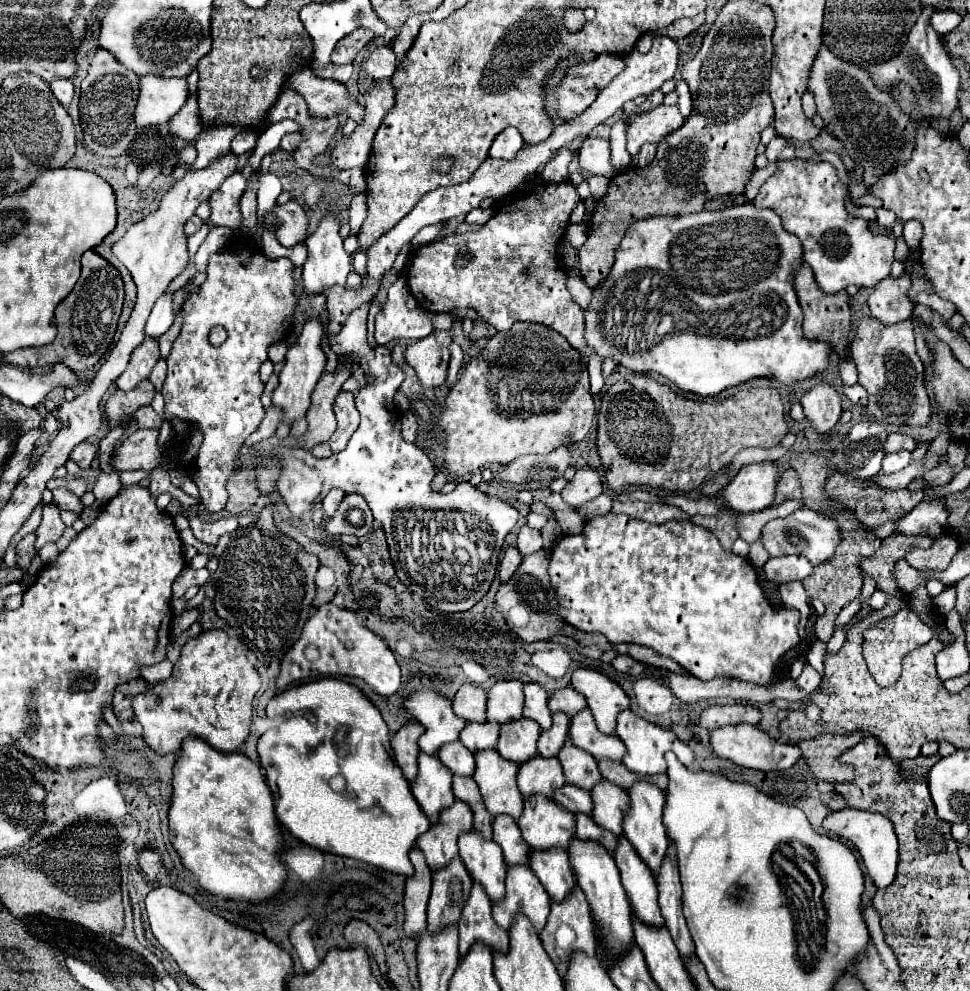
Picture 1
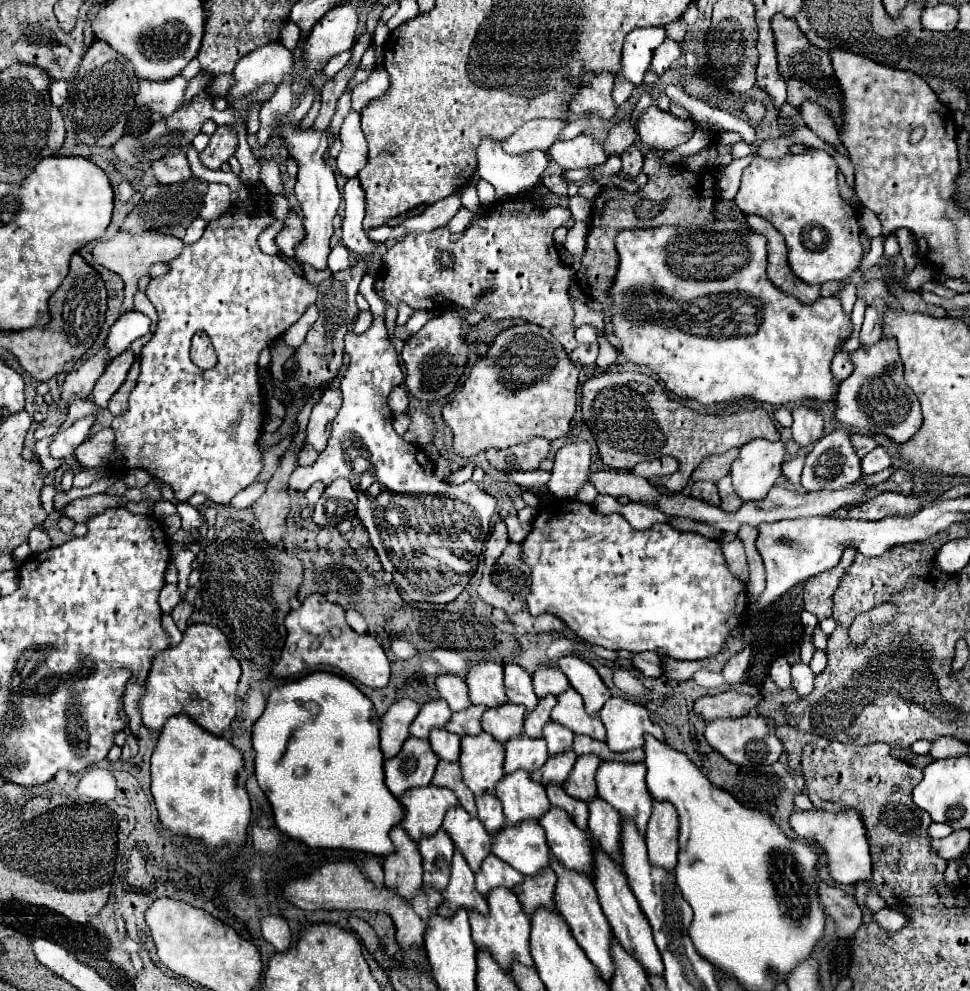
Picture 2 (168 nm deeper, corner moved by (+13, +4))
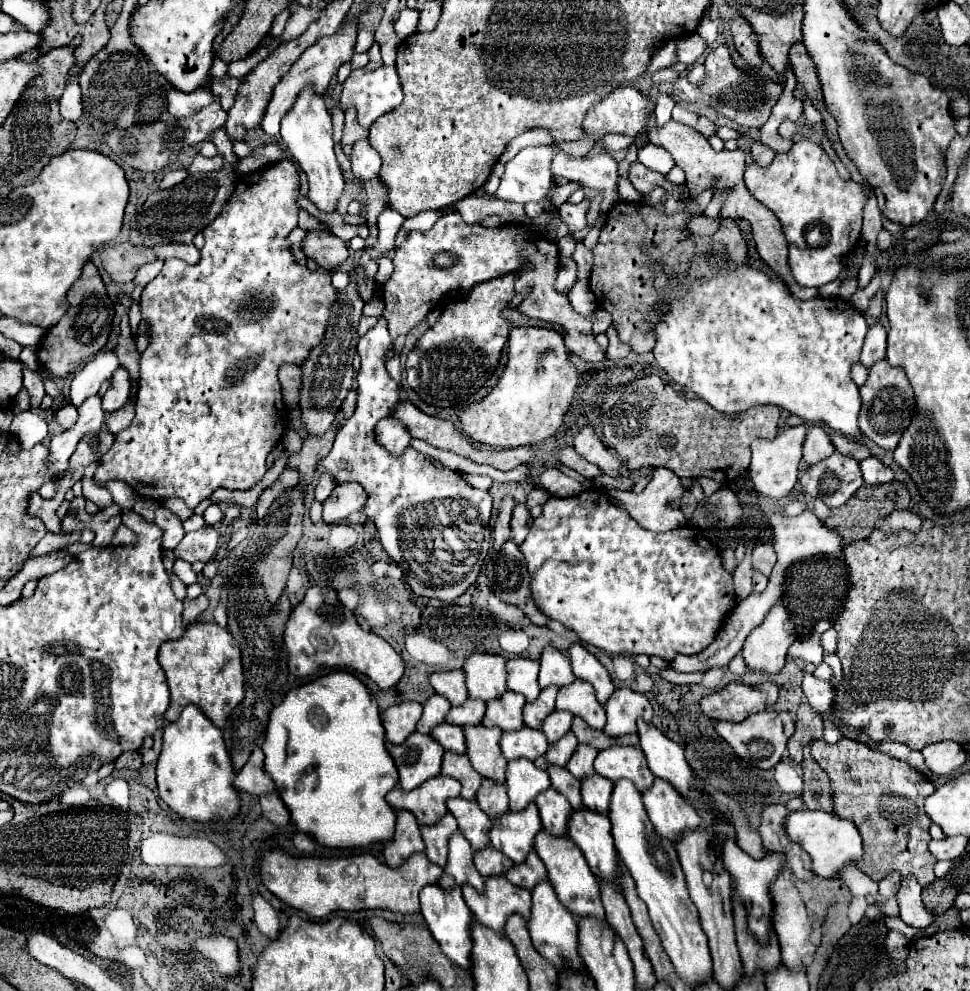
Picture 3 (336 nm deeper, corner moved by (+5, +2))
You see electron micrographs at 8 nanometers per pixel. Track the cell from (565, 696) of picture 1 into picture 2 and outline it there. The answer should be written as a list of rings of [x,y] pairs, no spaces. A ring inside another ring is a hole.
[[[546,664],[538,666],[538,670],[532,674],[532,682],[534,682],[534,692],[538,698],[542,698],[546,694],[558,696],[570,688],[566,674],[560,672],[560,668],[552,668]]]

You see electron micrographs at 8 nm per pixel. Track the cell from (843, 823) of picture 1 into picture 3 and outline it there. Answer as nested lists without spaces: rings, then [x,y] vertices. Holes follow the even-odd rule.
[[[800,810],[790,812],[786,818],[786,832],[794,842],[800,842],[802,848],[812,856],[812,870],[822,878],[834,878],[838,872],[850,864],[858,864],[862,860],[862,836],[852,820],[838,818],[830,812],[812,812]]]

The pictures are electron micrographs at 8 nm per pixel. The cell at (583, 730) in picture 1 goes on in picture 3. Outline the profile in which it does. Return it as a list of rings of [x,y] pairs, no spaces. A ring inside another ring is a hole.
[[[574,680],[568,688],[560,688],[556,698],[556,710],[572,712],[596,730],[602,730],[606,726],[604,706],[598,704],[594,688],[582,680]]]

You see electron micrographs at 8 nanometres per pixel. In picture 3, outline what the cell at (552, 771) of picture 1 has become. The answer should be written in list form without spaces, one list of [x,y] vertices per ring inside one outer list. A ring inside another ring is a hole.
[[[522,728],[520,732],[506,732],[500,740],[502,754],[506,760],[520,760],[526,758],[534,762],[536,758],[544,756],[548,750],[548,740],[544,732],[532,732],[532,728]]]

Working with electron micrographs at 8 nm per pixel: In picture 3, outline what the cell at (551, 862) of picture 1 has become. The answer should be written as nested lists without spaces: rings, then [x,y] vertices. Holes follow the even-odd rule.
[[[530,804],[524,812],[506,812],[500,816],[490,832],[490,842],[514,864],[522,864],[534,850],[534,840],[540,830],[542,820],[538,816],[538,808],[536,804]]]

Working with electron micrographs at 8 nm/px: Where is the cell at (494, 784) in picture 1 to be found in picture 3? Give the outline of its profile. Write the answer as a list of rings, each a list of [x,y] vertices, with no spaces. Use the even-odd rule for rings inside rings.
[[[482,724],[476,728],[464,728],[466,734],[466,754],[474,766],[474,770],[496,784],[504,784],[504,772],[508,760],[500,750],[500,728],[484,728]]]

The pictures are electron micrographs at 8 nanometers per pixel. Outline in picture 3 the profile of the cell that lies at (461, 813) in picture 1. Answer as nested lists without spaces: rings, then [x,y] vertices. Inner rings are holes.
[[[436,776],[426,780],[412,792],[400,792],[396,786],[386,800],[394,810],[408,810],[416,816],[420,826],[432,826],[448,814],[446,800],[460,796],[460,782],[450,776]]]

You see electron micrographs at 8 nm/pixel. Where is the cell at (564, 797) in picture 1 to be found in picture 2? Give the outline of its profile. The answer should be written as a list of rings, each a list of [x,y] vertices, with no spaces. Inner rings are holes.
[[[566,750],[564,754],[554,754],[542,766],[542,784],[564,784],[572,766],[576,762],[574,750]]]

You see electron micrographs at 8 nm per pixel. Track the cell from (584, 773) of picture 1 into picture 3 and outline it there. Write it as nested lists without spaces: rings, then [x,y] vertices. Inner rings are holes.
[[[554,710],[554,714],[548,716],[548,720],[544,720],[542,732],[546,734],[550,744],[556,744],[560,738],[564,738],[570,732],[572,718],[574,716],[570,712],[558,712],[558,710]]]

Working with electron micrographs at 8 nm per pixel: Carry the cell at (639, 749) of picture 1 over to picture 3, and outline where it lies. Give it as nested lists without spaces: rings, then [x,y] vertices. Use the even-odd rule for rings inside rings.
[[[620,688],[614,690],[614,694],[610,696],[610,700],[606,702],[606,726],[604,732],[610,738],[620,738],[626,734],[638,734],[638,718],[642,718],[644,722],[652,722],[652,704],[648,702],[648,698],[644,694],[632,692],[630,688]]]

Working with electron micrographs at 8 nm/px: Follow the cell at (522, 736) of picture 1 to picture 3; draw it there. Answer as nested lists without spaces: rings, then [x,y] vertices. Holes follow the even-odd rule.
[[[506,692],[500,700],[490,700],[482,724],[486,728],[498,726],[504,732],[524,728],[524,706],[526,698],[516,692]]]

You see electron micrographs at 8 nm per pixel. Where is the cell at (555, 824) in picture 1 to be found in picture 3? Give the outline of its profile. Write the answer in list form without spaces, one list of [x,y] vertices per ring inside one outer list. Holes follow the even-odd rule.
[[[512,760],[506,768],[506,788],[510,810],[522,812],[534,798],[550,788],[550,776],[538,770],[530,760]]]

